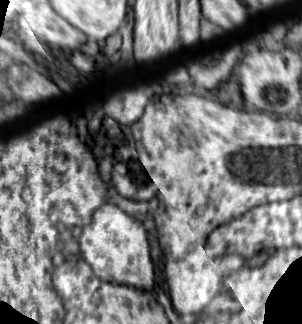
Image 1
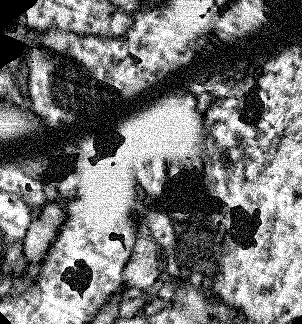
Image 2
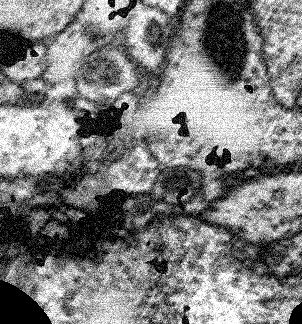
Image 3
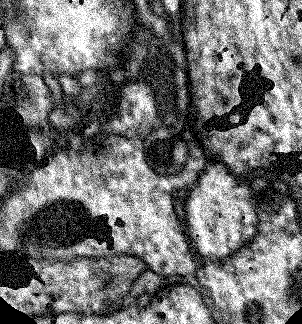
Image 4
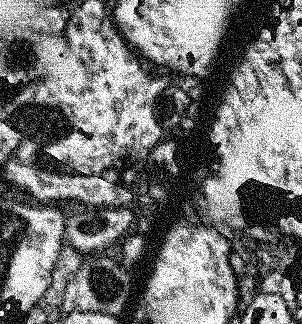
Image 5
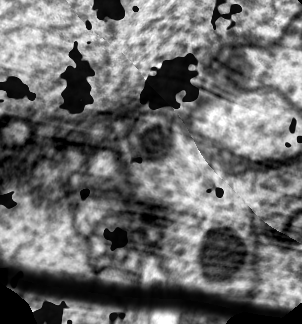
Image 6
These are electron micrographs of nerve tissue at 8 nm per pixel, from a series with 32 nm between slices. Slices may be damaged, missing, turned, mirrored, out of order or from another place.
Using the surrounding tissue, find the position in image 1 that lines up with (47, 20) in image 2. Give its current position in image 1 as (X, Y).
(297, 200)

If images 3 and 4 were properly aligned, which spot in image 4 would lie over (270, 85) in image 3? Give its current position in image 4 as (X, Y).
(116, 257)

